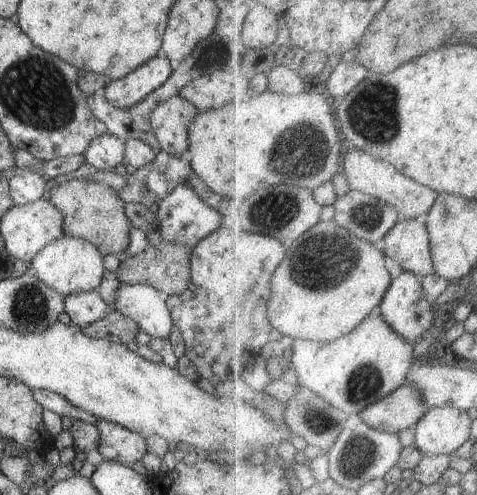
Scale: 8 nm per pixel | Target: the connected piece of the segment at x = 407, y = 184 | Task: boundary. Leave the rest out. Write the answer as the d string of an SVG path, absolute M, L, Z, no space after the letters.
M354 147L354 150L350 148L348 152L350 154L346 160L346 168L342 172L347 176L351 190L345 196L348 196L352 190L369 193L396 208L405 219L416 219L424 216L424 214L429 215L435 208L440 197L440 193L436 190L406 176L394 164L384 162L381 159L378 160L378 158L374 158L362 150Z

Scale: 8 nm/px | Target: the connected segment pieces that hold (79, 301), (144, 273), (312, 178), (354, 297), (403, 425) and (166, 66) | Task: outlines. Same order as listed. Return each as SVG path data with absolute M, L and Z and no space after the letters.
M89 291L65 298L65 313L80 328L93 324L111 312L98 291Z
M164 240L159 246L149 247L135 256L124 259L120 264L116 277L121 285L149 285L165 295L180 295L188 289L190 277L190 254L192 248Z
M312 90L303 91L298 95L286 95L283 93L276 93L273 91L267 91L260 95L250 96L247 100L240 103L238 101L234 103L226 104L223 108L210 111L200 111L196 116L196 119L190 124L188 130L189 136L189 148L187 150L192 154L192 160L190 165L193 173L195 173L214 193L226 196L232 204L240 204L242 201L252 197L256 192L268 188L268 186L274 186L274 184L292 184L299 188L304 188L310 191L316 191L318 188L324 187L324 184L328 184L334 180L334 176L341 173L340 164L342 164L342 152L344 152L344 142L342 142L342 134L336 126L336 120L332 116L332 106L328 102L326 96L322 94L310 94Z
M321 221L312 232L306 232L288 252L288 260L276 274L276 296L272 298L272 322L293 340L309 339L330 343L356 331L372 314L379 312L389 294L394 278L386 266L383 246L374 245L358 236L348 236L348 230L335 221Z
M408 382L391 396L362 412L359 420L374 429L397 434L408 428L416 428L430 411L420 388Z
M158 54L127 76L108 81L103 89L106 101L121 110L132 109L166 83L172 75L173 66L162 54Z

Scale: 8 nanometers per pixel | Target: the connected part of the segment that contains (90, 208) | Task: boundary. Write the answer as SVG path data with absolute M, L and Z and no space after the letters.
M79 174L70 177L66 183L50 184L47 196L49 202L63 215L63 232L65 235L90 242L102 257L106 254L120 255L126 251L131 224L125 214L125 203L117 196L115 190L101 183L88 181Z

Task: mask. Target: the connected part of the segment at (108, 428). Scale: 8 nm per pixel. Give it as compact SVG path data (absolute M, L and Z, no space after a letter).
M99 420L96 426L101 437L102 459L123 465L138 462L147 454L147 442L141 435L107 421Z

